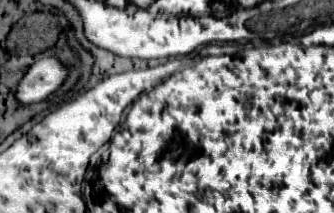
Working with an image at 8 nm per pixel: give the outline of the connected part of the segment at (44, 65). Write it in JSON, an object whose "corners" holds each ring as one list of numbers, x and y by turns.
{"corners":[[41,58,21,78,17,98,23,104,41,102,53,94,67,80,67,76,69,68,59,58]]}

